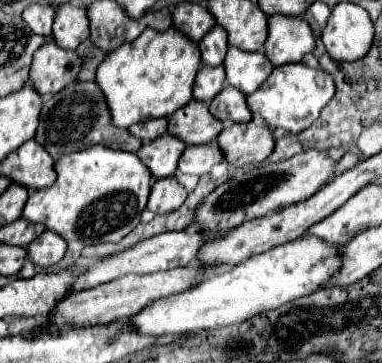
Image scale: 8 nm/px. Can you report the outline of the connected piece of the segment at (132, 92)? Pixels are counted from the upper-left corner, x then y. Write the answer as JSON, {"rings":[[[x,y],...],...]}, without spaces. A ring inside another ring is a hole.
{"rings":[[[170,27],[166,31],[146,29],[136,41],[124,43],[118,49],[114,49],[98,67],[96,71],[96,83],[106,95],[108,107],[112,111],[112,121],[116,127],[130,127],[140,121],[148,121],[154,117],[170,117],[176,109],[182,109],[192,101],[192,89],[194,89],[194,77],[200,69],[200,47],[198,43],[192,43],[182,31],[176,27]]]}

